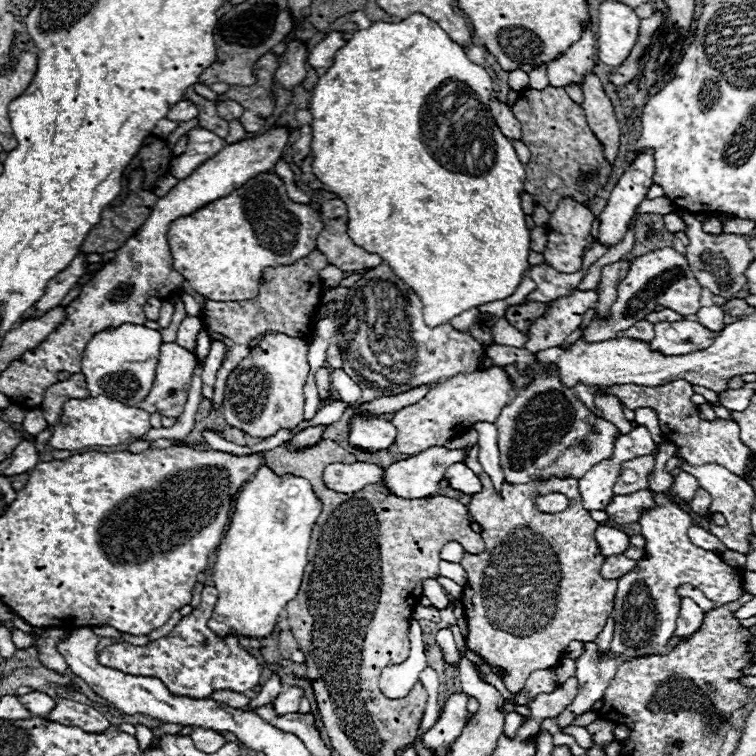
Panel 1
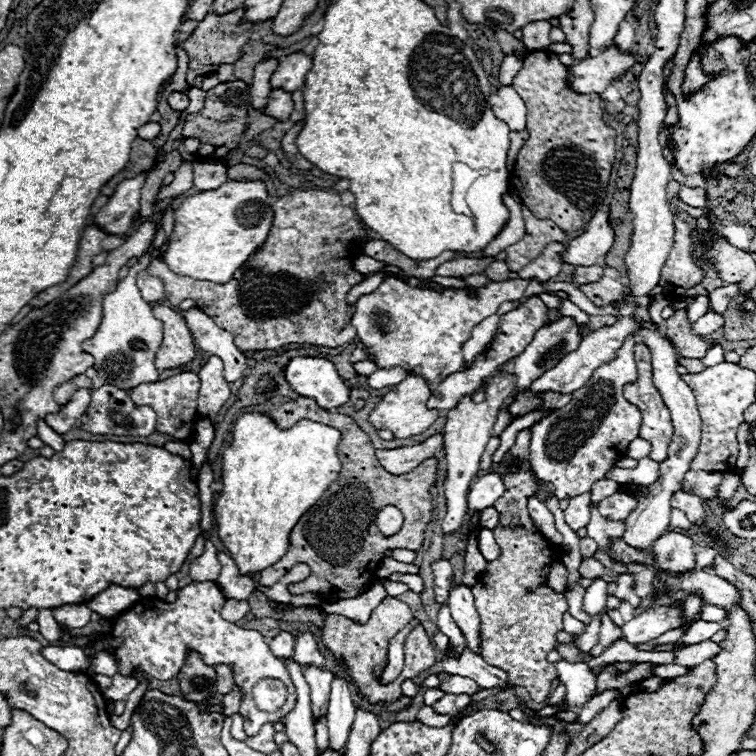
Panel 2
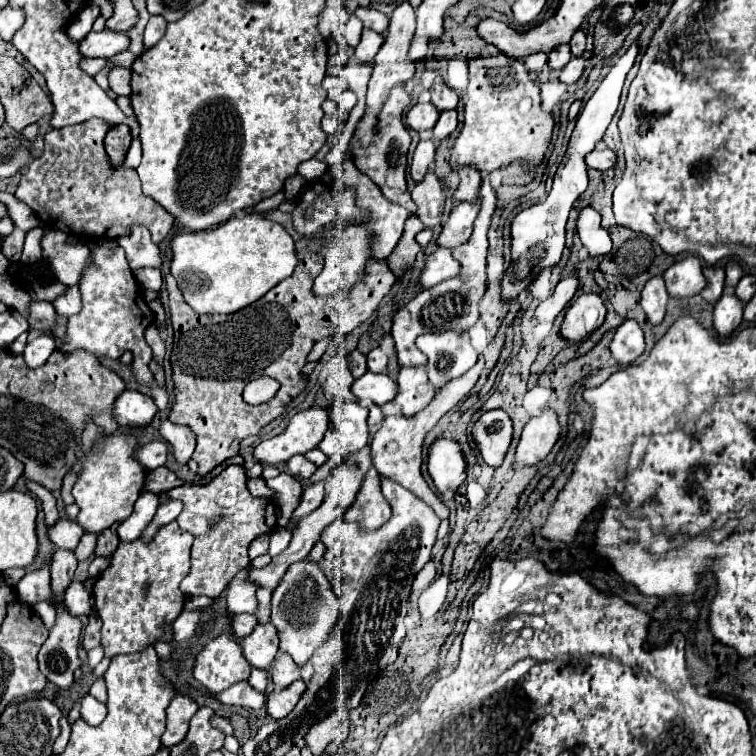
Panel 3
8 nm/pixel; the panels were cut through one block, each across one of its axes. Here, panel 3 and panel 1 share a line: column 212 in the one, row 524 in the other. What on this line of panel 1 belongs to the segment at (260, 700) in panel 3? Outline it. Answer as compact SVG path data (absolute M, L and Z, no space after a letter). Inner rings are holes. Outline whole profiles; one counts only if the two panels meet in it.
M694 524L694 526L688 530L688 538L690 538L690 542L692 542L694 546L704 548L704 550L714 550L714 552L724 552L724 550L726 550L726 546L720 544L716 536L712 536L706 528L702 528L702 526L698 526L698 524Z

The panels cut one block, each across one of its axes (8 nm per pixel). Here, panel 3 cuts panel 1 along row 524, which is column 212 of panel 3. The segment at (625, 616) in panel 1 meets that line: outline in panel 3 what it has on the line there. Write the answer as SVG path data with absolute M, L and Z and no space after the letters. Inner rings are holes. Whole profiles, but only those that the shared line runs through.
M226 632L220 638L210 640L196 654L192 674L204 688L216 694L250 676L250 668L242 656L242 648L234 640L234 634Z

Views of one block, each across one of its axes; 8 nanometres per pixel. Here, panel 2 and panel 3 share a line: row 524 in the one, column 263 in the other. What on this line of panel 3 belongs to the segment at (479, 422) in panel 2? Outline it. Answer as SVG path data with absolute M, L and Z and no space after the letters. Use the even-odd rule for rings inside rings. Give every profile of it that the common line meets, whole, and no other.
M308 408L294 414L286 430L256 446L254 456L258 462L280 464L294 454L306 454L316 448L328 428L328 412L324 408Z

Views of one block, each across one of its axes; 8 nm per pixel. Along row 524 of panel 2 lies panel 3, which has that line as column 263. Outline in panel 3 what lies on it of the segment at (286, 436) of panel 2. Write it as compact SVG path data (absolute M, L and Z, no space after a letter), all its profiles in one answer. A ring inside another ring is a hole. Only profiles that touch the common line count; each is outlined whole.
M260 214L230 218L222 226L202 232L178 234L170 240L170 248L172 248L170 274L178 280L182 296L188 302L188 306L192 306L198 314L232 314L242 310L244 306L262 298L280 280L288 278L298 264L298 258L294 254L294 240L290 238L290 234L278 222L272 222Z

